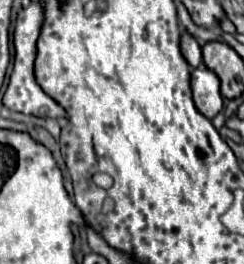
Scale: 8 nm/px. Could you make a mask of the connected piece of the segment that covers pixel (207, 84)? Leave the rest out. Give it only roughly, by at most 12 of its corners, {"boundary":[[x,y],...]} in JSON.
{"boundary":[[205,65],[191,71],[195,107],[207,119],[221,111],[219,77]]}

